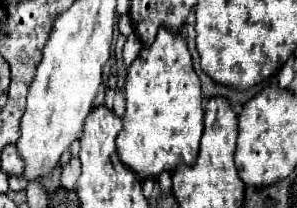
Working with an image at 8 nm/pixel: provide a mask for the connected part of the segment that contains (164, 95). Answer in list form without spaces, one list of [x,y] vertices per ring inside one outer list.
[[[158,29],[158,37],[152,45],[144,47],[140,55],[128,69],[126,77],[126,113],[122,117],[124,127],[116,137],[118,155],[124,165],[128,165],[138,177],[158,177],[162,171],[172,171],[178,165],[192,165],[198,155],[198,143],[202,137],[202,91],[200,79],[192,65],[192,55],[188,43],[180,33],[170,33],[170,29]]]

